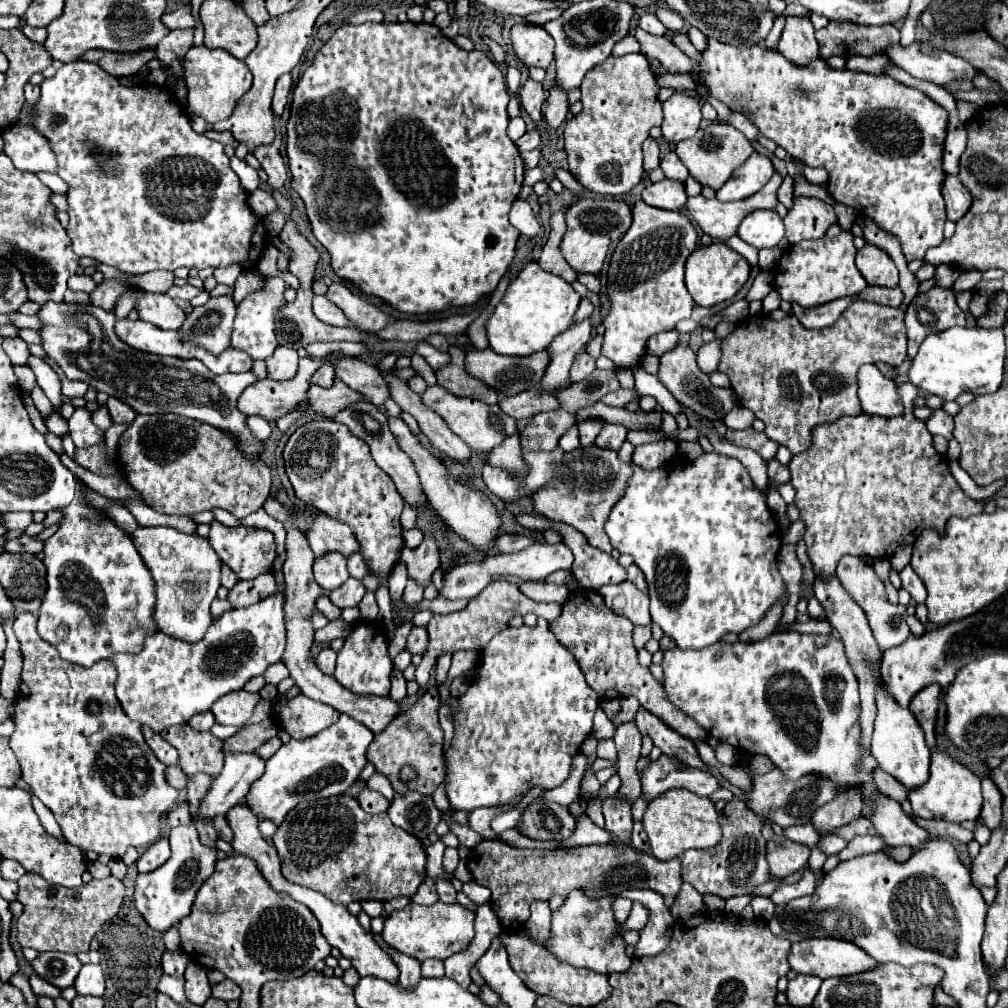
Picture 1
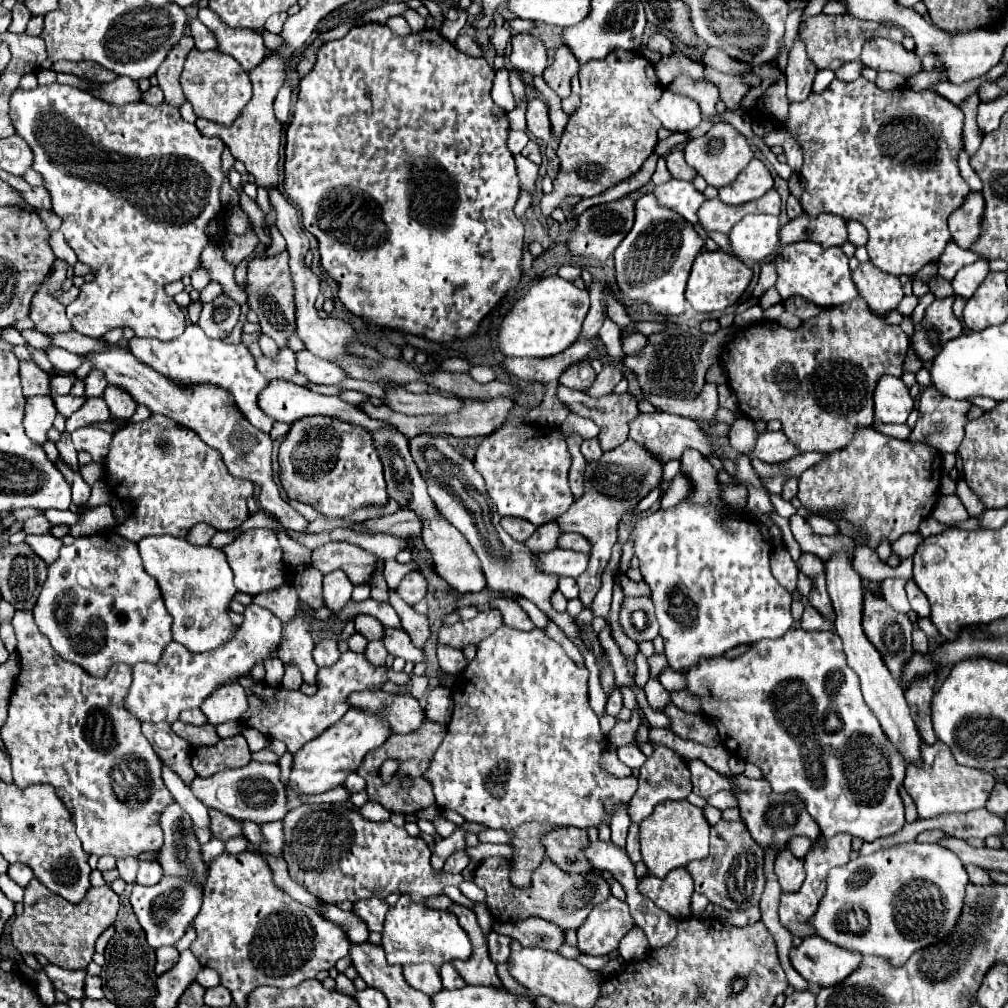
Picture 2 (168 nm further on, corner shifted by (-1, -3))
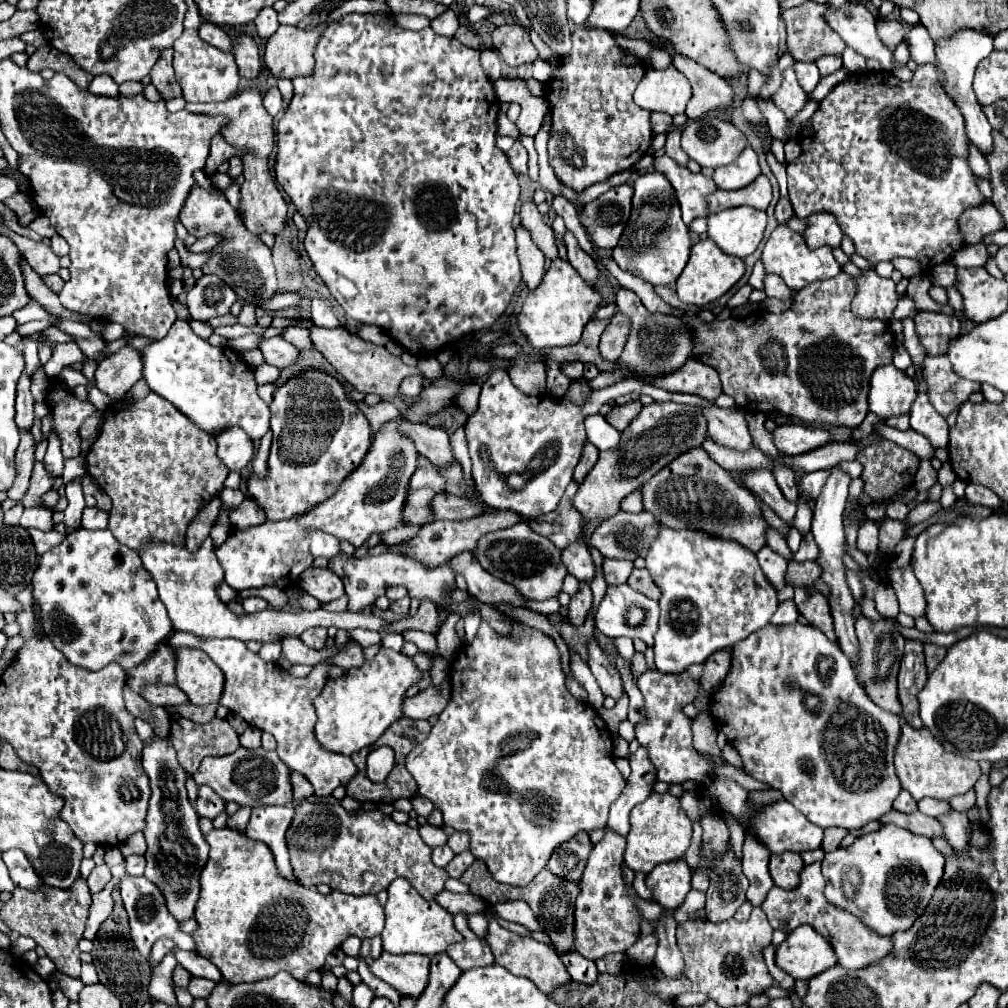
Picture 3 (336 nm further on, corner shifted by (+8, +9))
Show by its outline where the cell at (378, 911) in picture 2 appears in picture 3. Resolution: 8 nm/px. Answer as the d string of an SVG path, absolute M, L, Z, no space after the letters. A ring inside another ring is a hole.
M228 827L224 829L212 829L208 835L206 835L206 841L210 845L210 859L208 863L204 865L202 869L202 875L200 875L200 899L196 903L196 913L194 913L194 919L198 921L198 929L192 933L192 939L196 941L196 953L210 959L222 973L224 981L228 983L250 983L250 981L260 981L260 979L266 979L266 977L272 977L276 975L278 971L288 971L292 973L296 979L304 981L304 975L312 969L322 969L324 961L326 961L326 955L334 949L338 949L342 945L342 941L348 937L348 935L356 935L356 937L374 937L374 935L380 935L382 929L384 929L384 911L382 911L382 905L378 901L376 895L346 895L346 893L340 893L340 891L332 891L330 895L320 895L316 889L308 889L300 883L292 883L284 877L278 875L276 871L276 865L274 865L274 855L272 851L260 843L260 841L252 841L246 833L240 833L240 831L232 831Z

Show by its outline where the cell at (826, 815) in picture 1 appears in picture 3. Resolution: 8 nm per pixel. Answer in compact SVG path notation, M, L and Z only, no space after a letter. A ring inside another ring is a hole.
M812 863L806 865L800 871L800 885L796 889L778 889L776 885L768 891L762 909L770 921L770 925L774 929L782 929L786 933L790 933L792 929L796 929L802 923L810 923L814 929L818 929L824 937L830 939L834 953L838 957L838 965L842 965L844 969L860 969L864 965L872 965L878 959L886 957L892 951L892 941L890 937L880 937L876 935L872 929L868 929L860 919L856 919L854 915L836 909L834 905L830 905L824 899L824 877L820 873L820 863Z

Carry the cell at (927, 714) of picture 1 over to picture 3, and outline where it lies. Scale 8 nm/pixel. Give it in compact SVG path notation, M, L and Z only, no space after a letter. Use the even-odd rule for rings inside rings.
M906 639L906 651L904 659L900 663L898 671L898 699L902 705L902 717L908 725L914 729L922 729L922 721L918 715L918 693L924 687L928 679L926 663L924 663L924 653L922 653L922 643Z

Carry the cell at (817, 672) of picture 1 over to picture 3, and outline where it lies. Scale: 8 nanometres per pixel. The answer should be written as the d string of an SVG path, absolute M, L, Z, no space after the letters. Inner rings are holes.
M798 621L792 623L792 625L772 625L770 623L764 629L758 629L756 633L748 635L744 641L736 643L734 649L732 649L730 671L728 671L726 679L722 681L722 685L712 695L710 715L714 717L718 729L728 737L728 743L734 749L738 749L738 753L744 761L744 771L748 775L752 775L754 779L764 781L774 789L780 789L788 803L792 803L800 813L804 813L810 823L814 823L822 829L826 829L826 827L842 827L842 829L848 829L848 831L862 829L866 823L876 821L884 813L888 813L892 809L894 799L898 797L898 793L902 789L900 781L894 773L894 753L896 753L896 745L900 741L900 717L880 709L864 693L864 687L856 679L856 671L854 671L850 659L844 657L844 653L840 653L838 645L834 641L830 641L820 629L816 629L812 625L802 625Z

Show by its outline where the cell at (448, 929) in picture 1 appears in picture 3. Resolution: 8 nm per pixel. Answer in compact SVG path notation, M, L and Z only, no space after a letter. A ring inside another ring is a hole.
M396 877L392 885L388 885L388 901L384 905L386 913L386 927L380 933L382 949L388 953L422 953L422 955L436 955L442 953L448 945L462 941L460 933L452 923L452 913L440 907L436 901L424 901L420 893L404 881L404 877Z

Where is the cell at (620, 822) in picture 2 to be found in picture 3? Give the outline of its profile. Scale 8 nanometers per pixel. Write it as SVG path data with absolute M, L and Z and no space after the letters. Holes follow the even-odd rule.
M604 829L604 839L594 845L584 875L580 879L580 895L574 911L574 949L586 959L600 959L608 953L626 951L640 935L640 913L630 901L628 889L622 879L622 857L626 849L626 837Z

